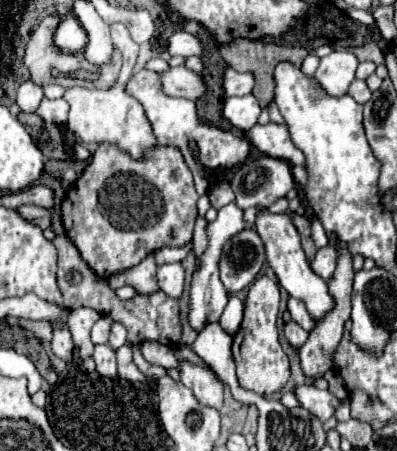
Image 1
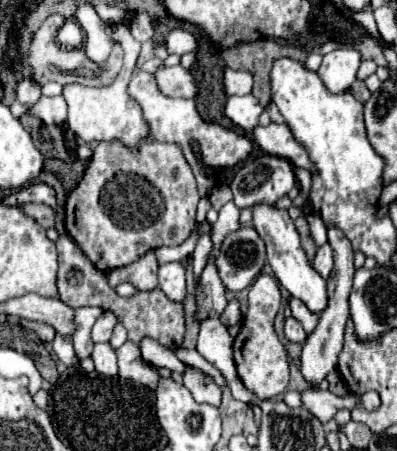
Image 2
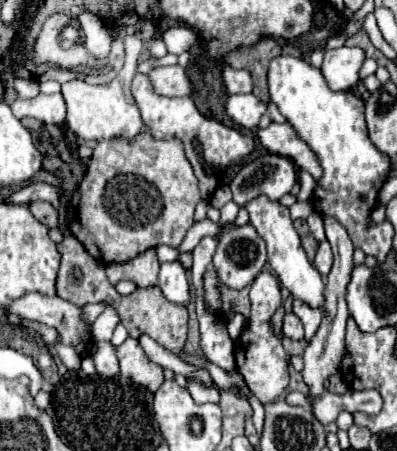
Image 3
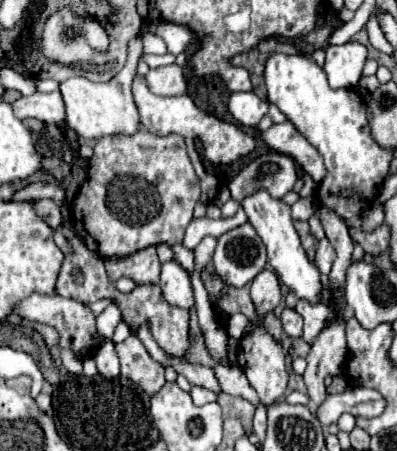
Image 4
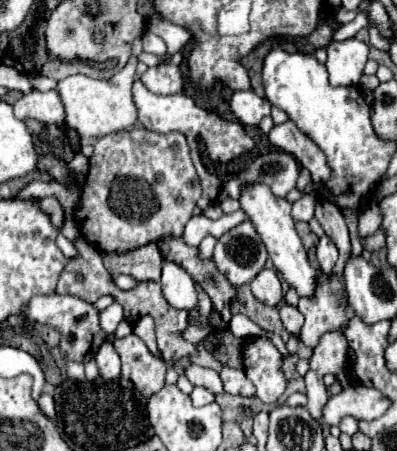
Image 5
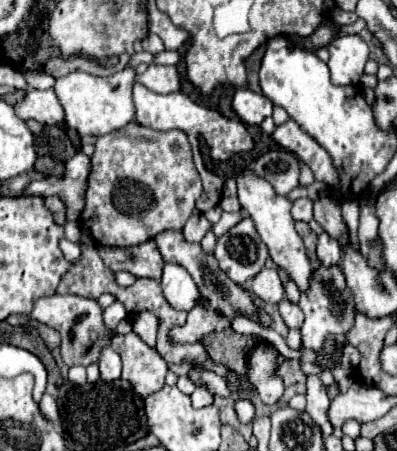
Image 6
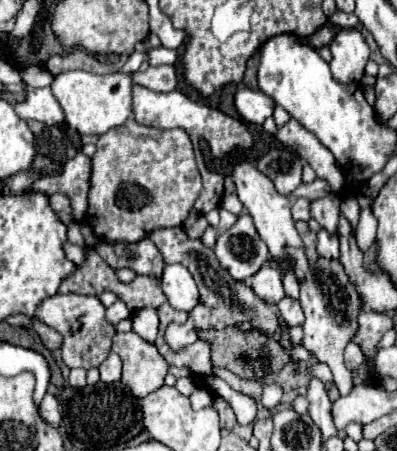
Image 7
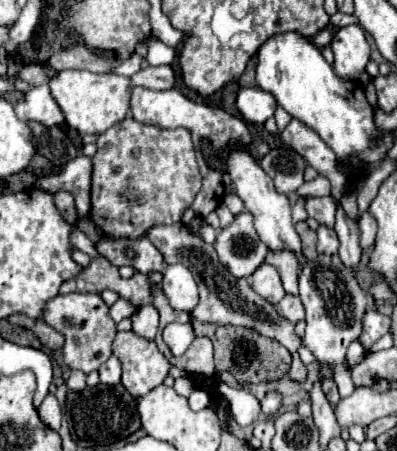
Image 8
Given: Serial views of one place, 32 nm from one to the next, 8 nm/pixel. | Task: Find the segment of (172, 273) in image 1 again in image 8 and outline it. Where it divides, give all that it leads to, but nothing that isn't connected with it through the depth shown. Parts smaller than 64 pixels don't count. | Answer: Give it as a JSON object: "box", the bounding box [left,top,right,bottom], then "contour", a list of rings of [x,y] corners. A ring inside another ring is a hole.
{"box":[162,264,198,312],"contour":[[[174,264],[164,270],[162,292],[168,298],[170,306],[178,312],[192,312],[198,304],[196,280],[192,272],[188,272],[188,268],[184,268],[182,264]]]}

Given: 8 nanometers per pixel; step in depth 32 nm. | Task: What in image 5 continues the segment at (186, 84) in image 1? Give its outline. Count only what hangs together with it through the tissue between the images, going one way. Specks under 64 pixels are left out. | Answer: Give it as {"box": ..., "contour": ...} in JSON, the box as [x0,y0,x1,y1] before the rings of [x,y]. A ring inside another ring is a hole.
{"box":[140,64,182,95],"contour":[[[160,64],[154,68],[148,68],[140,80],[155,94],[171,95],[182,92],[182,74],[180,68],[174,64]]]}

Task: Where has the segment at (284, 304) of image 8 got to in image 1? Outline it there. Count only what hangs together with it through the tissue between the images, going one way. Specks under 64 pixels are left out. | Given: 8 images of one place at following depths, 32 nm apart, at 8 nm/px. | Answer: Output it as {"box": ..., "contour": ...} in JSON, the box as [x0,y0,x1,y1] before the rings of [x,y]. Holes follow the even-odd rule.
{"box":[284,320,308,346],"contour":[[[290,320],[290,322],[286,322],[286,326],[284,326],[284,336],[286,336],[286,340],[288,340],[292,346],[302,346],[302,344],[306,342],[306,338],[308,338],[308,332],[306,332],[300,324],[296,324],[294,320]]]}

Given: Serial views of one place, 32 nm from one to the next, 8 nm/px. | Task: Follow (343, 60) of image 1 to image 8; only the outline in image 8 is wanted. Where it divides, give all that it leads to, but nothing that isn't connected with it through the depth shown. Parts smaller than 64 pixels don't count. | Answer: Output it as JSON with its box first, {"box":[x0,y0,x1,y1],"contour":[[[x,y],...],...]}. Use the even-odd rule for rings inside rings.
{"box":[332,24,370,80],"contour":[[[360,24],[340,28],[332,40],[334,72],[344,80],[358,80],[370,60],[370,44]]]}

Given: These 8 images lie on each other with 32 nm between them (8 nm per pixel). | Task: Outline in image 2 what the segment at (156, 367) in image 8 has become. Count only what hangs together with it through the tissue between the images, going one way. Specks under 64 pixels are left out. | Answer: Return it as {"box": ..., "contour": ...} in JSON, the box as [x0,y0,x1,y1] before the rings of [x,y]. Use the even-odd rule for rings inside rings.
{"box":[118,340,160,388],"contour":[[[126,340],[118,350],[118,368],[120,368],[120,376],[122,378],[128,378],[128,380],[134,380],[138,384],[144,384],[148,388],[156,388],[160,384],[160,370],[152,364],[148,364],[144,358],[142,358],[142,352],[140,352],[140,346],[132,340]]]}

